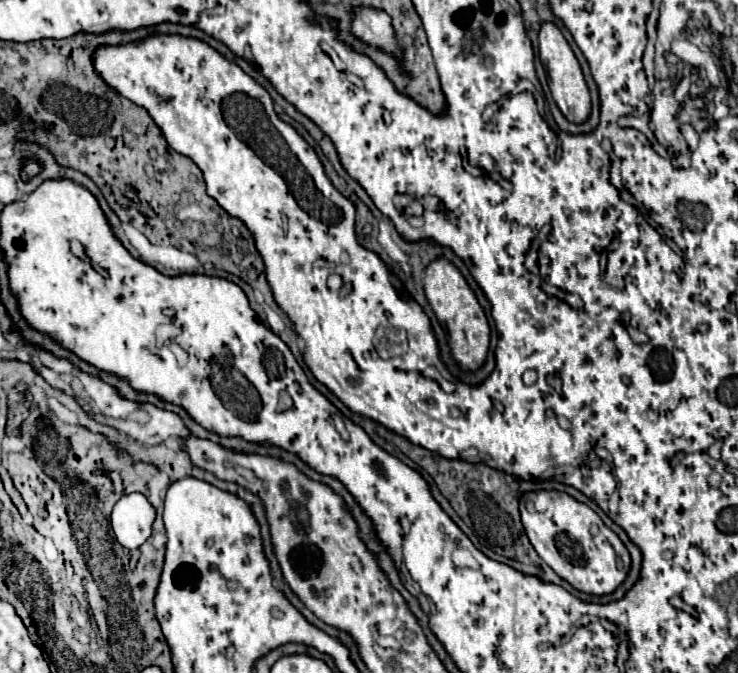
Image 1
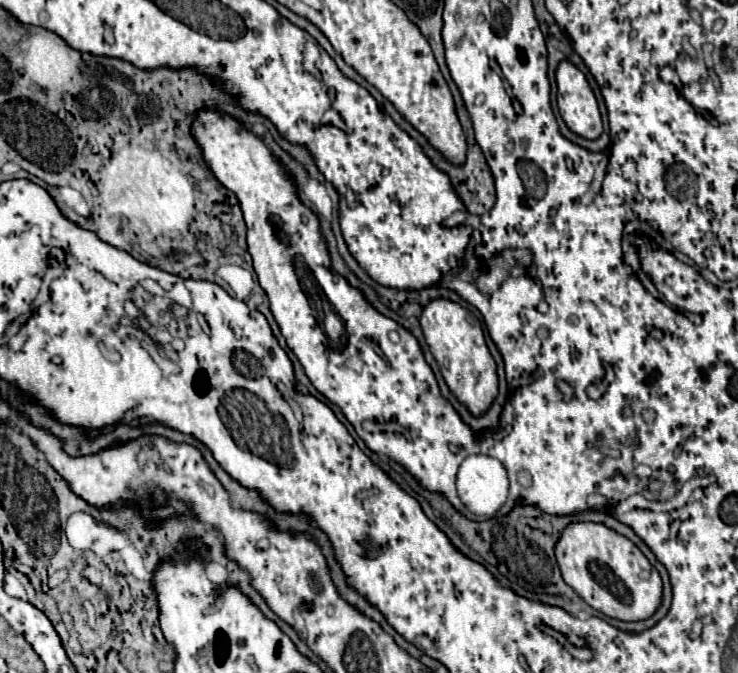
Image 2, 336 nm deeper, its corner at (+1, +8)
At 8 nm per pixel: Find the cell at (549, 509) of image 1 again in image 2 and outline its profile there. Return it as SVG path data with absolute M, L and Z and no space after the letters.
M597 522L569 524L557 544L555 558L563 580L595 610L619 620L649 618L661 602L661 578L643 552L623 534Z

